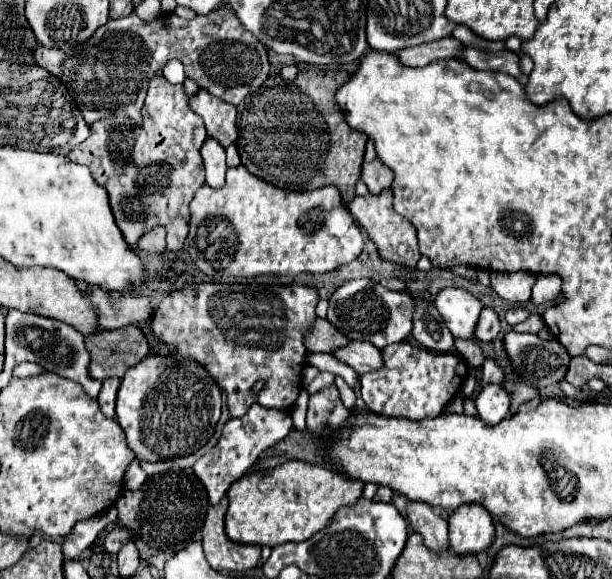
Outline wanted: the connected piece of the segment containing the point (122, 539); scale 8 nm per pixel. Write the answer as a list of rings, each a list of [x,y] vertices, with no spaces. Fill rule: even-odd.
[[[113,528],[111,532],[107,532],[107,536],[103,538],[103,546],[109,554],[117,554],[119,548],[131,540],[131,532],[121,532],[121,528]]]

